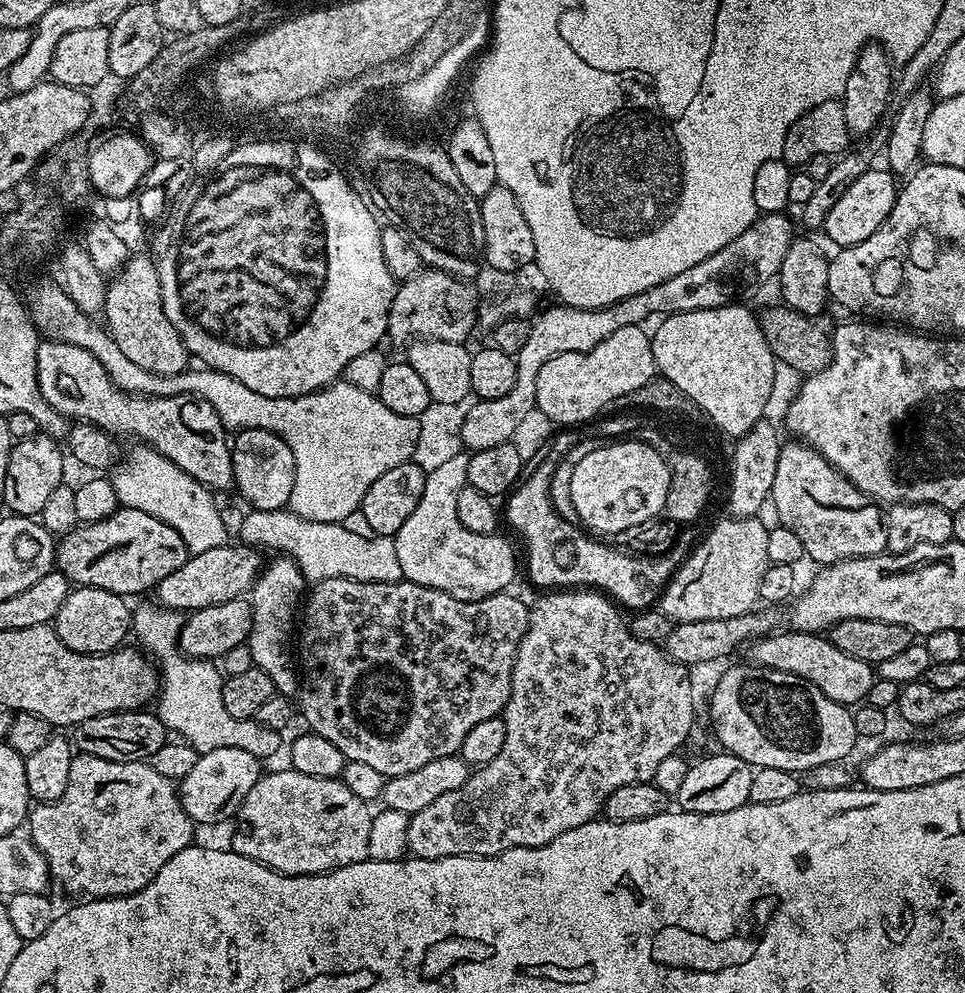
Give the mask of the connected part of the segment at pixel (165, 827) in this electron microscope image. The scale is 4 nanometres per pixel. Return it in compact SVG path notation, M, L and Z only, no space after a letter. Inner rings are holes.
M83 754L73 755L70 762L70 779L62 798L40 802L29 811L26 832L36 849L48 859L51 879L56 880L68 892L85 892L88 898L129 896L145 888L178 854L193 843L192 819L182 810L177 785L162 778L151 763L114 762L106 758L94 758Z

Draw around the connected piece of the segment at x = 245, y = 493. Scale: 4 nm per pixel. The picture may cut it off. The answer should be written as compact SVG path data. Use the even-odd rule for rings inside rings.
M241 428L235 433L232 445L232 469L234 470L234 488L240 491L242 499L258 511L278 511L288 508L288 499L294 490L294 454L290 446L282 438L278 438L270 430L257 428Z

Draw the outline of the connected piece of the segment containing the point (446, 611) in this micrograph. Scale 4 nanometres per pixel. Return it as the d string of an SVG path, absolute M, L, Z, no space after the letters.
M334 577L313 583L303 601L302 623L298 628L298 712L299 715L300 712L304 715L304 720L308 723L305 725L322 738L327 738L332 745L338 746L345 761L363 762L365 766L378 770L378 774L385 778L410 774L418 770L418 766L434 762L434 758L457 755L462 746L462 738L470 734L473 726L478 726L478 722L486 722L486 718L500 716L510 698L514 658L528 629L530 611L527 603L524 605L518 597L511 596L510 593L511 591L505 590L481 600L459 600L442 590L434 590L430 586L422 586L405 579L360 581L350 577Z

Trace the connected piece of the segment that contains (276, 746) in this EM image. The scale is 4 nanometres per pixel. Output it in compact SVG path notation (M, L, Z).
M155 602L136 606L132 611L131 631L138 636L141 647L156 659L160 671L160 689L156 700L159 720L167 730L194 746L199 753L237 747L261 760L267 760L279 750L281 753L284 738L280 732L262 726L254 718L240 719L227 713L221 690L225 679L219 665L212 660L188 657L181 653L179 638L184 621L183 613Z

